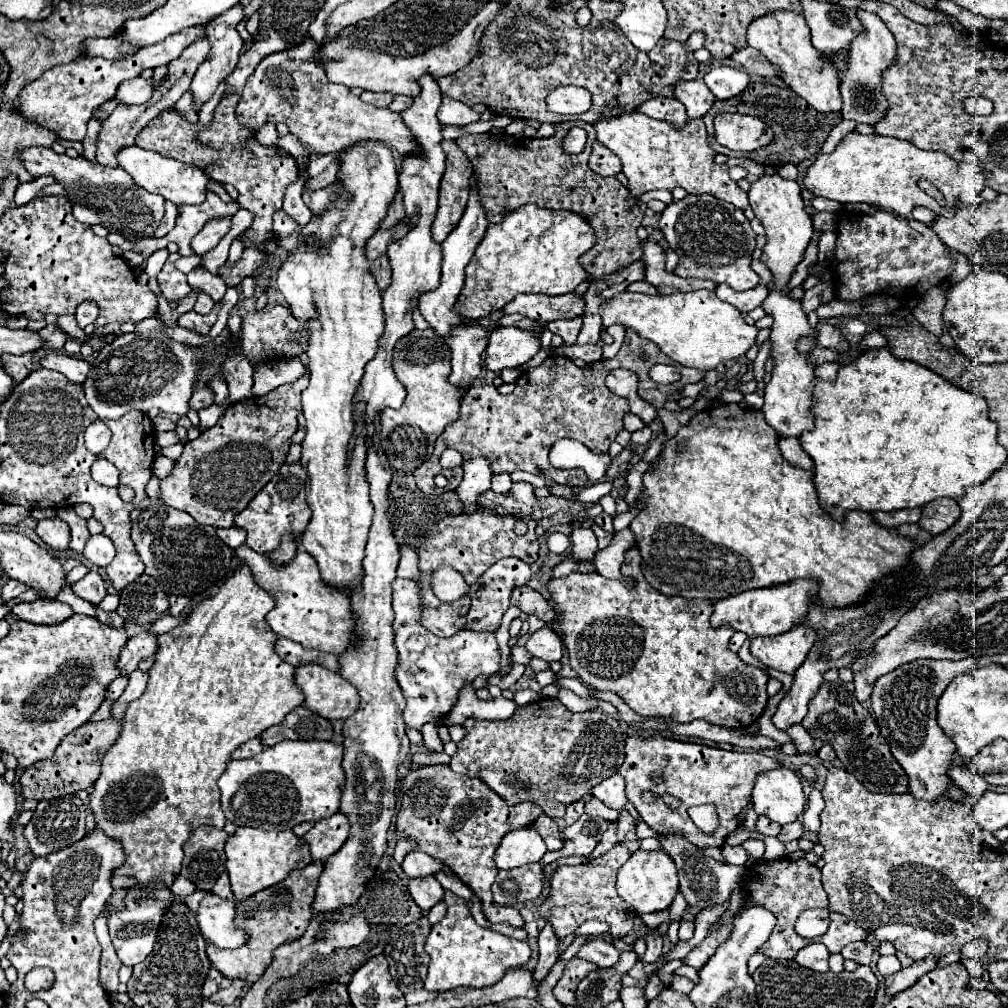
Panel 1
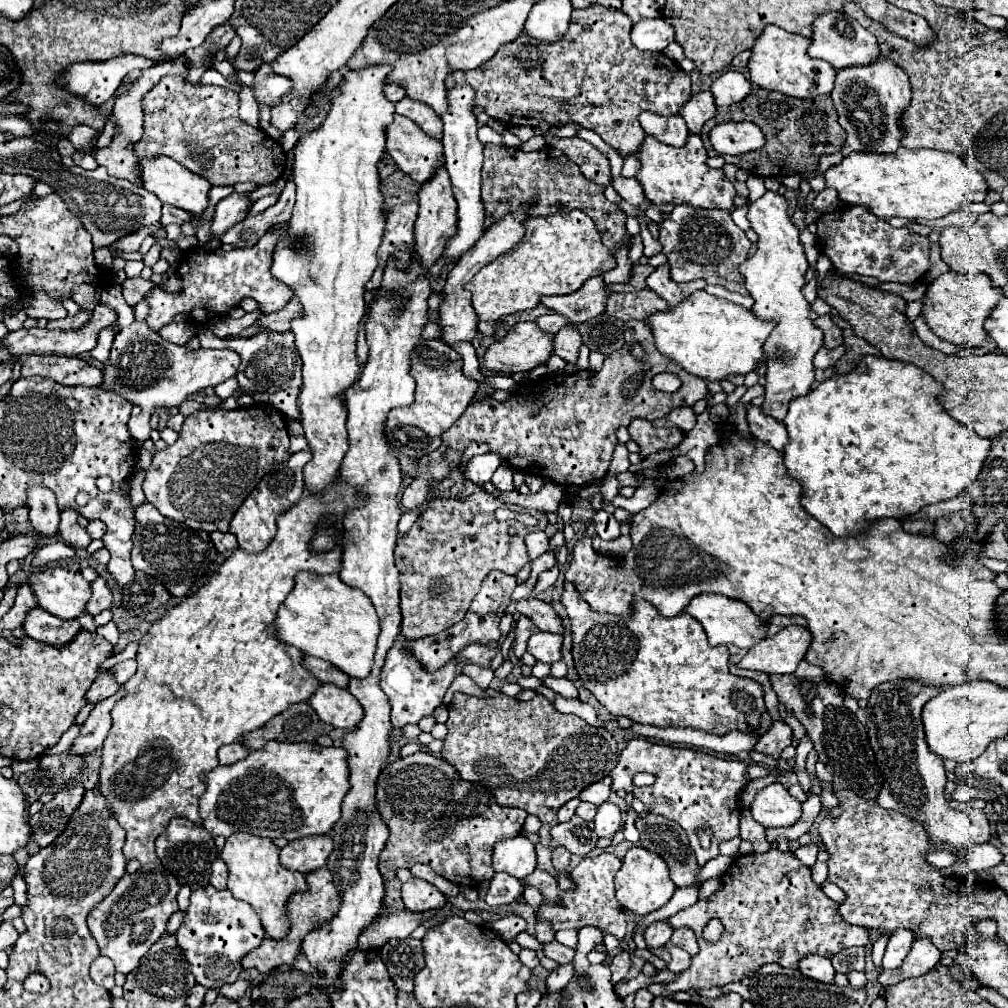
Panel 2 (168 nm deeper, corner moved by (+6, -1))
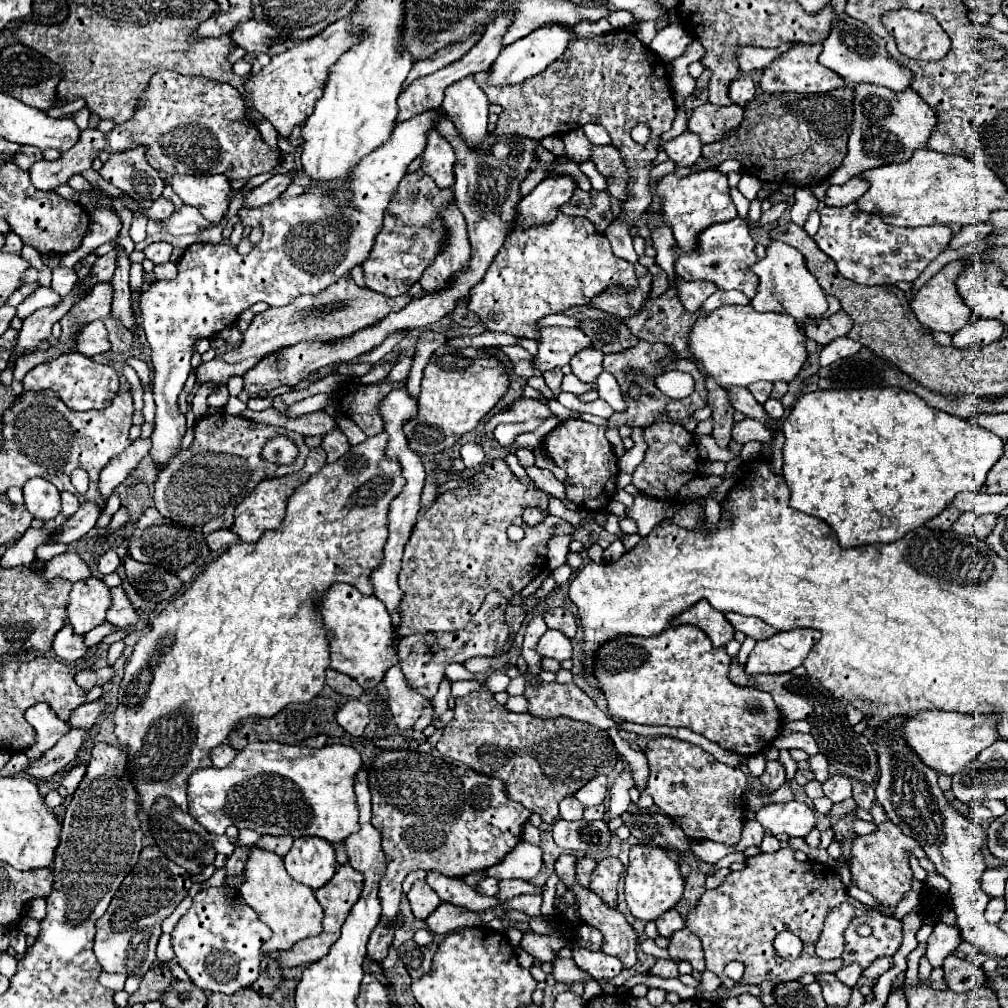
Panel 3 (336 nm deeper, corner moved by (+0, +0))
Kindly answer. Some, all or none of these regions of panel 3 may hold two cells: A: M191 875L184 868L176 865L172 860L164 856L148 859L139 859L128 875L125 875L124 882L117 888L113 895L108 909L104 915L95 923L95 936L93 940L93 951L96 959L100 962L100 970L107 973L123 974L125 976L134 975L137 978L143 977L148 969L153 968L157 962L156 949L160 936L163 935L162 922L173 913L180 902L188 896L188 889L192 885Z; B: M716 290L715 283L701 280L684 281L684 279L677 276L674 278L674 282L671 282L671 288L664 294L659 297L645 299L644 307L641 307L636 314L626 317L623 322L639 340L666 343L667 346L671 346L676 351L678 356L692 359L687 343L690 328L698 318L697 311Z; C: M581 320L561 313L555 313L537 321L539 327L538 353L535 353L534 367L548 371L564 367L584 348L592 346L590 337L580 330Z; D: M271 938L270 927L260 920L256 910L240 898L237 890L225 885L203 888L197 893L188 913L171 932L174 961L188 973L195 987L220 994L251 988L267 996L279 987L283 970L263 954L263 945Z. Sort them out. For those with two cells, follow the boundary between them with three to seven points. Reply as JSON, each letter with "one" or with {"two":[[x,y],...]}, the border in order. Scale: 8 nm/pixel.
{"A":"one","B":{"two":[[671,288],[676,291],[677,298],[687,310],[696,312]]},"C":{"two":[[577,327],[545,325],[539,328]]},"D":{"two":[[265,956],[260,961],[257,978],[249,987]]}}

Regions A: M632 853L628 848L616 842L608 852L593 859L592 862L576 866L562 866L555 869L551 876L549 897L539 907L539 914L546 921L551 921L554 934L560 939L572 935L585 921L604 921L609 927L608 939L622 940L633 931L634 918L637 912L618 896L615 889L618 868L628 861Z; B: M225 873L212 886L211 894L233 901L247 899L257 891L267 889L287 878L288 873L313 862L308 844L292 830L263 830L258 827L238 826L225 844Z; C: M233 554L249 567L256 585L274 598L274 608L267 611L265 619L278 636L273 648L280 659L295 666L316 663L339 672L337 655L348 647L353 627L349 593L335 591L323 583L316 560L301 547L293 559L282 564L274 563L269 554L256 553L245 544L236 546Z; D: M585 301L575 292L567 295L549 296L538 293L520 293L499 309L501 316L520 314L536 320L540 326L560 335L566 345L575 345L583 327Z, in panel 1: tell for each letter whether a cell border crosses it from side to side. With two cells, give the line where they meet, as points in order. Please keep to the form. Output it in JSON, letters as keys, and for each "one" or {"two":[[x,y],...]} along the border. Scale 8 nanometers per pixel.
{"A":"one","B":{"two":[[226,871],[230,890],[235,900]]},"C":{"two":[[278,637],[284,636],[308,648],[318,648],[336,655]]},"D":{"two":[[581,317],[578,315],[556,318],[542,325]]}}

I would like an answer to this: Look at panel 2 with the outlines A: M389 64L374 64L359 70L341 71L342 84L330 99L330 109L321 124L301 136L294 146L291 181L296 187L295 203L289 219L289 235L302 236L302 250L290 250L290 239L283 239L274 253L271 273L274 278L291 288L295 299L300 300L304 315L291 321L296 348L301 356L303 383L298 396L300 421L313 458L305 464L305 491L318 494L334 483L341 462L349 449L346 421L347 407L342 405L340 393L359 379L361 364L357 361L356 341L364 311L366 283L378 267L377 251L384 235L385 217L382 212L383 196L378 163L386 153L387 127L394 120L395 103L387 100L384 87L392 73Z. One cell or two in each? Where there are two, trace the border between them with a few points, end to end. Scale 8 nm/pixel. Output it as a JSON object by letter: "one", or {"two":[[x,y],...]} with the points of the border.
{"A":"one"}

